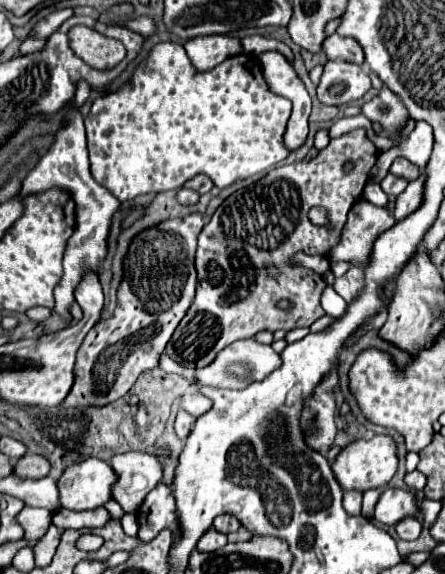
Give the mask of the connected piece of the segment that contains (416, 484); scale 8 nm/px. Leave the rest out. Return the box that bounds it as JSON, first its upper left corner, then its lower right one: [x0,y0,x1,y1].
[404,470,426,490]

